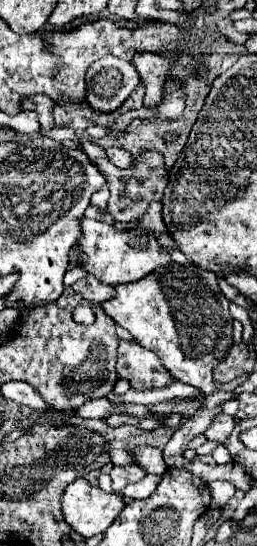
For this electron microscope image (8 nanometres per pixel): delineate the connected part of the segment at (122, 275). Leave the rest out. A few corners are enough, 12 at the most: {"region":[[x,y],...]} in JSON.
{"region":[[82,220],[82,266],[110,286],[172,264],[150,232]]}

